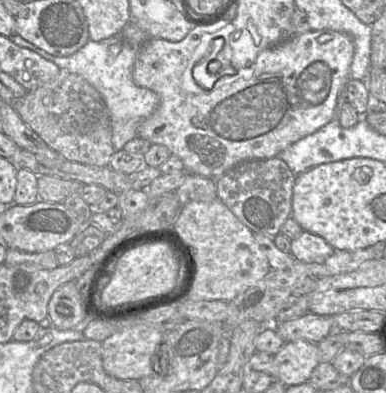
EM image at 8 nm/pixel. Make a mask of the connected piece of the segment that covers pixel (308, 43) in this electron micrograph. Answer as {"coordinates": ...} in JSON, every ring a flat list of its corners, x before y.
{"coordinates":[[222,19,207,26,193,26,181,41,150,38,138,49,133,66,134,82,153,90,160,97,156,110,140,122,138,136,151,144,165,145,171,154,180,157,187,173,213,179,239,162,275,157,289,145,313,134,336,118,338,93,350,78,354,55,354,43,349,35,330,29,310,30,262,50,252,66,244,68,238,75,225,74,205,93,184,91,181,87,182,76,201,37,220,30,228,23,231,21]]}

